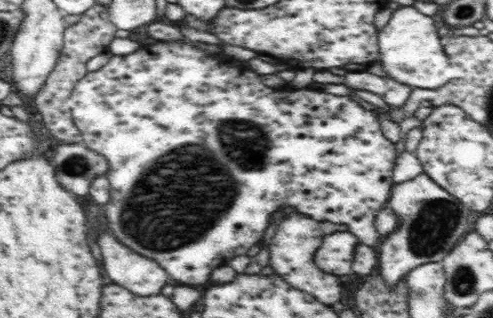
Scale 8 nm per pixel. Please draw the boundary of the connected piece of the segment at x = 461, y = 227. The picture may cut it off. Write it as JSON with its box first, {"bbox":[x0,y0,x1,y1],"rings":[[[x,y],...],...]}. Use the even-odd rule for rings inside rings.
{"bbox":[380,170,475,288],"rings":[[[392,170],[392,190],[388,202],[382,208],[390,208],[398,219],[396,230],[384,236],[380,244],[380,270],[388,288],[396,286],[402,276],[422,264],[444,261],[453,246],[475,229],[474,218],[472,222],[468,221],[472,216],[470,211],[464,209],[463,204],[453,194],[442,189],[426,173],[406,182],[396,182]]]}

